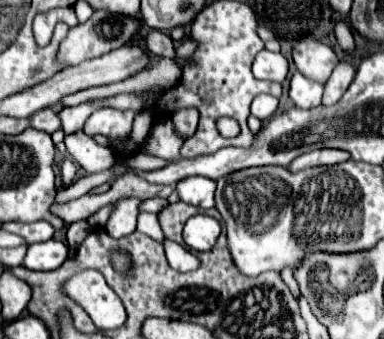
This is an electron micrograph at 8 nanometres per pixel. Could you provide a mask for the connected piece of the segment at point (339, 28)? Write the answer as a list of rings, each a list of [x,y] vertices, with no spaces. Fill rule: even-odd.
[[[338,22],[336,24],[336,38],[338,38],[338,44],[344,52],[352,54],[356,50],[356,44],[354,44],[354,38],[352,38],[352,32],[350,28],[344,28],[344,22]]]

